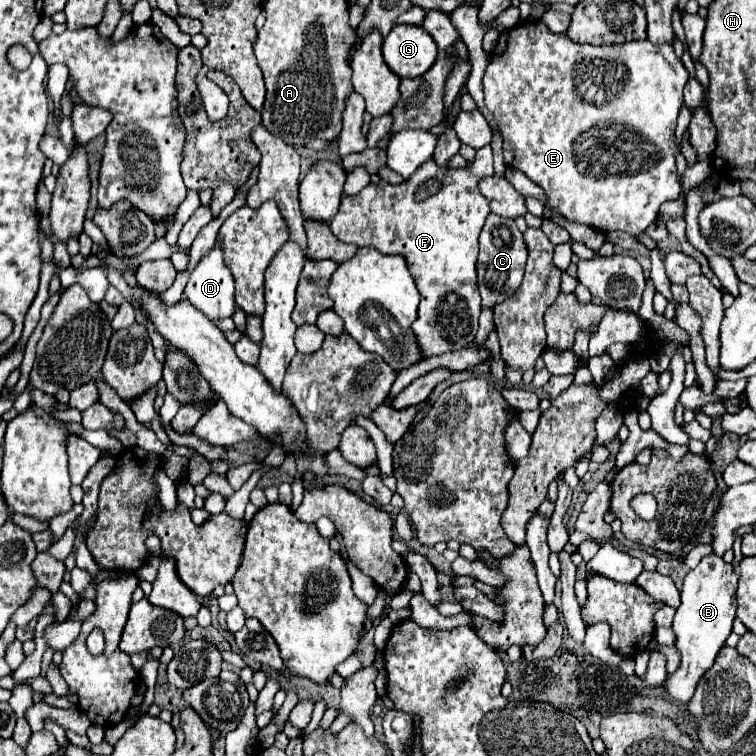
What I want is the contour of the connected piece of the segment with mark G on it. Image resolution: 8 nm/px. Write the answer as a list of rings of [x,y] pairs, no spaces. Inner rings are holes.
[[[396,24],[384,38],[382,54],[390,70],[400,78],[418,78],[434,64],[438,48],[422,26]]]

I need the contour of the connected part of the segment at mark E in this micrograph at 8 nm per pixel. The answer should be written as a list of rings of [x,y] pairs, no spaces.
[[[542,20],[536,22],[520,22],[514,28],[502,30],[496,42],[494,52],[490,54],[490,64],[484,74],[484,102],[486,108],[494,114],[498,128],[504,138],[504,160],[508,166],[522,170],[532,182],[544,188],[548,194],[550,208],[556,208],[562,216],[572,222],[592,226],[600,232],[610,230],[624,230],[628,234],[642,234],[648,224],[658,218],[658,208],[666,200],[674,200],[680,194],[680,182],[676,176],[676,144],[674,144],[674,128],[676,116],[682,106],[682,90],[688,80],[688,70],[684,64],[674,56],[674,50],[668,44],[654,46],[648,40],[640,42],[624,42],[614,46],[592,46],[592,44],[576,44],[566,34],[548,32]]]

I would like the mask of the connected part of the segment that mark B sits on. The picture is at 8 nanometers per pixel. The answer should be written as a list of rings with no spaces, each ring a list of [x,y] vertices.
[[[706,556],[700,564],[688,572],[684,578],[684,588],[680,592],[680,608],[674,614],[674,634],[676,634],[676,650],[680,654],[680,666],[674,674],[668,674],[664,682],[664,690],[678,700],[680,704],[688,704],[696,690],[696,684],[704,676],[708,668],[712,668],[718,650],[724,646],[726,638],[732,632],[732,622],[736,616],[736,580],[732,564],[726,564],[718,556]]]

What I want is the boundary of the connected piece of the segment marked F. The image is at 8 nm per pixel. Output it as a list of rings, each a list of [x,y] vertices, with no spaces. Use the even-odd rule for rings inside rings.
[[[484,146],[476,152],[476,158],[470,162],[472,166],[468,168],[460,168],[460,170],[440,170],[432,160],[428,160],[426,164],[422,164],[410,178],[406,178],[402,184],[398,186],[392,186],[388,182],[378,182],[378,184],[368,184],[366,188],[362,188],[356,196],[342,196],[342,202],[340,202],[340,208],[338,212],[334,214],[334,218],[330,220],[330,228],[332,232],[336,234],[336,238],[340,238],[342,242],[348,242],[348,244],[356,244],[356,246],[370,246],[370,248],[376,248],[380,250],[382,254],[398,254],[406,260],[412,276],[416,278],[416,284],[418,284],[418,290],[420,290],[420,308],[418,308],[418,318],[412,322],[412,332],[418,340],[418,348],[420,348],[420,354],[422,358],[430,358],[430,356],[440,356],[440,354],[446,354],[446,352],[452,352],[452,350],[458,350],[462,346],[468,346],[468,342],[474,340],[476,332],[478,332],[478,316],[480,316],[480,310],[482,310],[482,300],[480,300],[480,292],[478,292],[478,284],[476,284],[476,258],[478,258],[478,236],[482,232],[482,226],[484,226],[484,220],[490,212],[488,208],[488,202],[484,200],[484,196],[480,196],[478,192],[478,180],[484,178],[484,176],[492,176],[494,170],[492,170],[492,148],[490,146]]]

